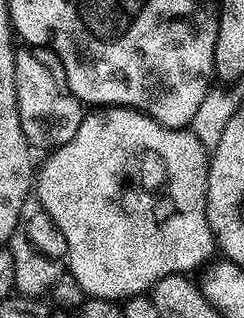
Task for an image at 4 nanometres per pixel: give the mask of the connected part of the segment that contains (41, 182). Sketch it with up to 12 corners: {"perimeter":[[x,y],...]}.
{"perimeter":[[85,111],[35,173],[81,293],[214,253],[206,145]]}

